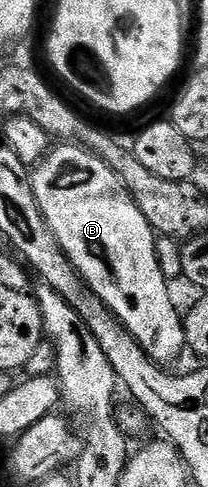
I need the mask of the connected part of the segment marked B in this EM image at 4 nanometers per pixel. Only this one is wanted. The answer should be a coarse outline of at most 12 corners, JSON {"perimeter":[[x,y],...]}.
{"perimeter":[[75,141],[30,171],[58,245],[154,362],[185,354],[158,236]]}

